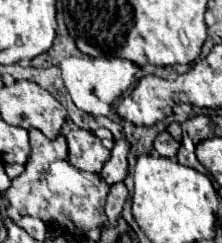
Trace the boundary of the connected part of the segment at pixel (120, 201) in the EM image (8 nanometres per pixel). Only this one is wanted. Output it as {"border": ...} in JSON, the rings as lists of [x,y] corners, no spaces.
{"border":[[[124,183],[110,187],[110,195],[106,201],[106,215],[108,215],[110,225],[118,225],[118,217],[122,215],[122,207],[126,203],[126,197],[128,197],[128,191],[126,191]]]}

